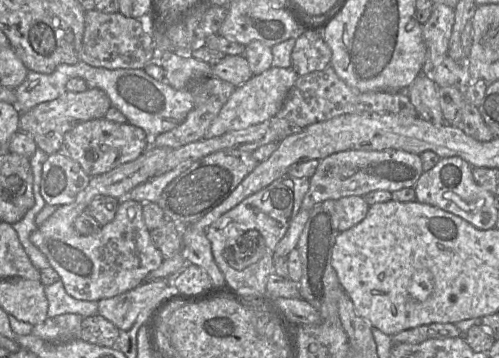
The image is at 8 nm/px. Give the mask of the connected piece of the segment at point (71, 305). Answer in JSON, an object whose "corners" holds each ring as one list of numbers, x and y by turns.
{"corners":[[61,280,44,286,44,290,48,300,47,315,49,318,66,313,78,314,83,318,98,314,97,301,85,301,73,298,66,292]]}

